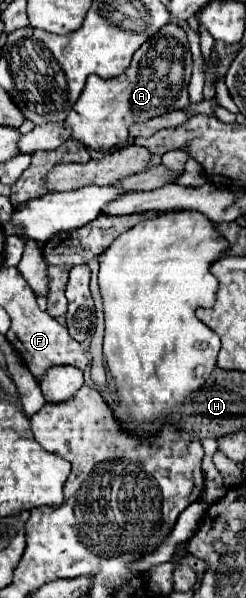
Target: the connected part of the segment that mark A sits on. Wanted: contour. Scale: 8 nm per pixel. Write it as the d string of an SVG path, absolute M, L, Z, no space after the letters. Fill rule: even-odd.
M170 21L134 53L132 65L120 77L100 79L98 75L90 75L64 125L72 131L72 139L80 141L84 147L94 151L110 151L116 145L126 143L130 125L146 123L148 119L168 111L186 109L190 105L190 75L192 55L186 33Z

